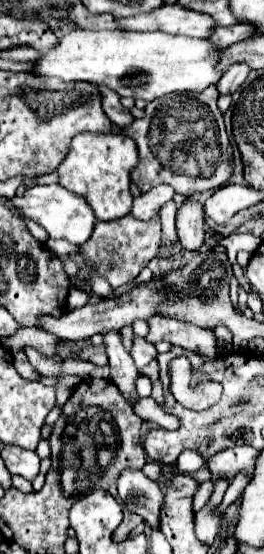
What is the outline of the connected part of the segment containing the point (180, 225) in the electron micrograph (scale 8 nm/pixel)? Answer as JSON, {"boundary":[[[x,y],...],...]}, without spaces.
{"boundary":[[[185,198],[185,202],[177,208],[175,216],[177,236],[185,250],[199,250],[205,240],[205,212],[203,204],[195,198]]]}

